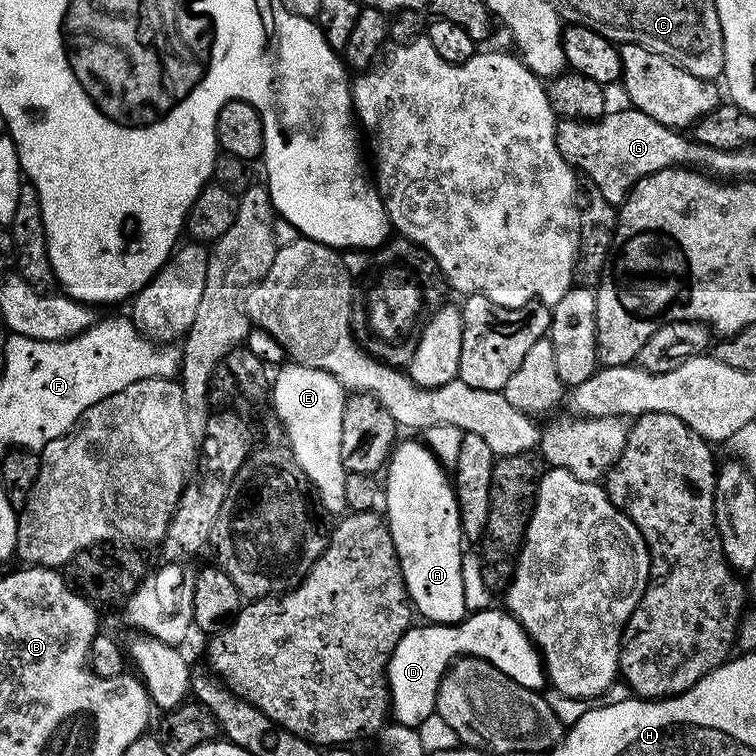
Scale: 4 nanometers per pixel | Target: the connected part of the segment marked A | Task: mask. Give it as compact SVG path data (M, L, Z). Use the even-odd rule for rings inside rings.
M419 439L418 441L408 440L405 444L400 442L393 447L392 455L388 457L386 465L387 472L388 477L383 477L382 480L384 485L383 511L386 513L386 523L392 535L404 585L415 615L425 616L423 619L429 624L455 626L469 615L470 609L466 606L466 594L462 590L462 558L465 549L460 548L460 544L462 545L460 511L453 481L435 453Z

